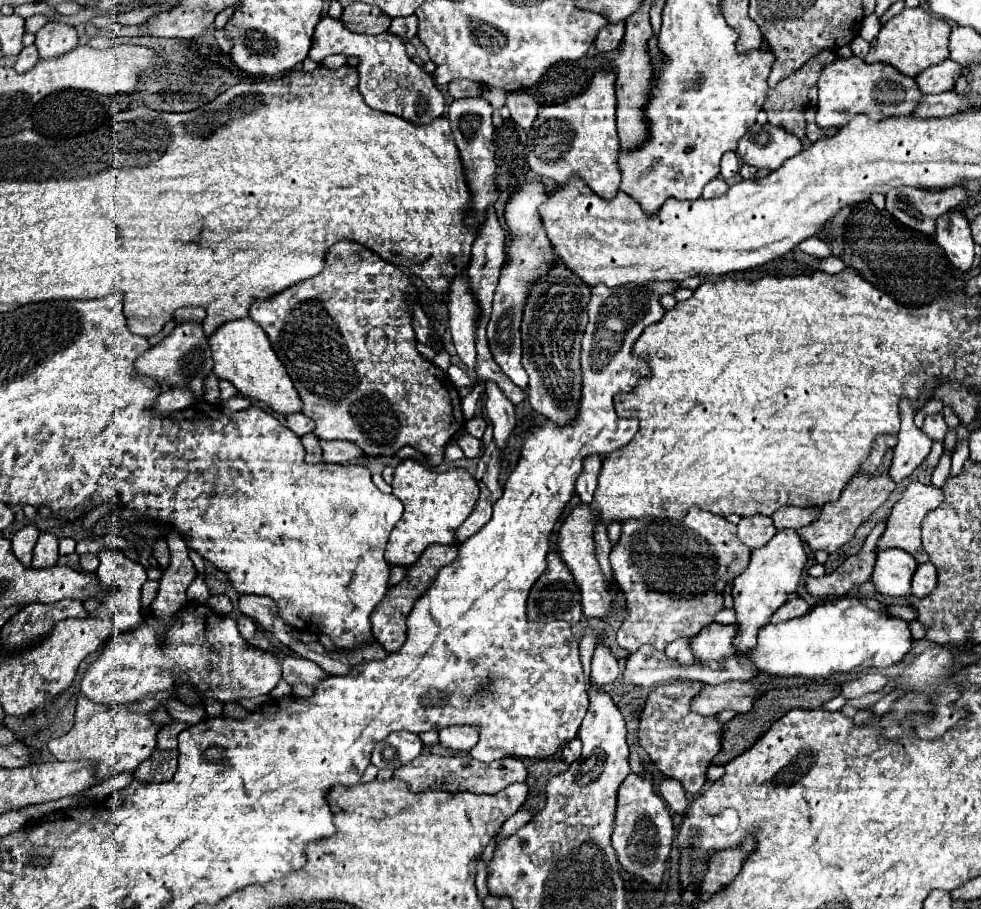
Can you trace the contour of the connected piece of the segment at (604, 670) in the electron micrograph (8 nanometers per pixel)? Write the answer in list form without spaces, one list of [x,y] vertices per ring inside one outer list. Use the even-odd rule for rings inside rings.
[[[601,633],[595,655],[593,655],[593,663],[591,663],[591,685],[605,687],[605,685],[613,683],[617,679],[617,675],[619,675],[617,659],[613,657],[613,653],[609,651],[609,647],[605,643],[605,633]]]

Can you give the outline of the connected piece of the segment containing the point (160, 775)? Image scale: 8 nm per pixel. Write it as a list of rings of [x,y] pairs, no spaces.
[[[155,749],[155,753],[151,753],[151,757],[147,757],[147,761],[143,761],[137,769],[135,769],[135,779],[137,781],[169,781],[169,777],[175,773],[177,769],[177,749],[173,751],[159,751]]]

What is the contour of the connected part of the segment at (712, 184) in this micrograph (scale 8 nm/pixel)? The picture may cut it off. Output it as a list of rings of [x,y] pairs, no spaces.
[[[715,177],[713,181],[709,181],[709,185],[703,189],[703,199],[713,199],[713,197],[719,197],[719,195],[723,195],[725,191],[729,189],[729,185],[727,185],[727,181],[723,179],[723,177]]]

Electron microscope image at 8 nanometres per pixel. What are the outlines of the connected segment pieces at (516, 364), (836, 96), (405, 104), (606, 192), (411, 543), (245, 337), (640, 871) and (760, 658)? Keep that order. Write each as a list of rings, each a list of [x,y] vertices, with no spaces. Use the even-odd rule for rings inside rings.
[[[525,181],[523,185],[517,185],[511,189],[511,199],[505,207],[505,221],[509,227],[509,237],[511,237],[511,247],[509,247],[509,259],[503,265],[503,273],[493,297],[493,311],[491,319],[487,325],[487,341],[491,355],[495,363],[501,367],[501,371],[521,389],[527,387],[527,373],[521,365],[521,317],[523,317],[523,301],[527,299],[527,289],[531,289],[533,279],[541,277],[551,269],[555,263],[555,255],[551,249],[551,243],[547,241],[547,235],[543,233],[543,225],[539,223],[539,213],[537,207],[541,201],[547,199],[543,183],[537,181]]]
[[[837,57],[833,63],[825,65],[819,77],[819,103],[817,103],[817,125],[821,129],[837,127],[841,129],[847,125],[853,115],[863,113],[869,115],[873,121],[883,121],[887,117],[909,115],[915,105],[919,103],[919,89],[915,89],[915,79],[903,75],[895,67],[887,63],[865,63],[863,59],[851,57]]]
[[[325,17],[319,21],[313,45],[309,49],[309,59],[321,63],[327,55],[343,53],[343,55],[357,55],[361,61],[357,65],[359,71],[359,93],[377,111],[397,115],[413,125],[427,125],[433,119],[445,113],[445,99],[443,93],[435,87],[429,73],[425,73],[417,63],[413,63],[405,55],[405,47],[401,37],[391,33],[381,35],[359,35],[351,33],[341,21]]]
[[[597,71],[581,95],[559,105],[541,107],[527,131],[527,159],[533,173],[551,177],[555,183],[581,177],[603,199],[613,199],[619,191],[617,153],[615,71]]]
[[[407,459],[397,465],[391,487],[393,495],[403,503],[405,511],[401,521],[393,527],[389,535],[385,559],[389,565],[403,565],[403,567],[415,563],[431,543],[457,545],[455,531],[471,515],[479,499],[479,487],[465,469],[435,473],[413,459]]]
[[[249,317],[229,321],[209,337],[209,343],[213,351],[213,361],[215,361],[215,367],[213,367],[215,375],[219,379],[231,381],[241,395],[263,401],[275,413],[281,413],[281,415],[299,413],[303,409],[303,401],[297,389],[293,387],[291,377],[287,375],[283,363],[275,355],[265,331],[255,321],[251,321]]]
[[[631,775],[627,781],[623,781],[619,789],[619,805],[617,805],[617,815],[615,815],[615,831],[613,831],[613,847],[619,855],[619,863],[623,871],[633,879],[633,881],[643,881],[651,889],[659,889],[663,873],[665,873],[665,863],[671,855],[673,847],[673,821],[669,815],[669,809],[665,807],[663,799],[653,791],[653,781],[651,775]]]
[[[839,597],[837,601],[827,601],[815,605],[809,613],[803,617],[785,621],[785,623],[769,623],[759,631],[759,643],[753,653],[739,655],[747,657],[753,661],[755,667],[761,669],[763,675],[803,675],[803,677],[829,677],[833,673],[849,673],[849,671],[859,671],[865,667],[889,667],[907,655],[911,649],[913,635],[909,631],[909,623],[893,617],[887,613],[887,605],[879,603],[877,599],[869,597]]]

